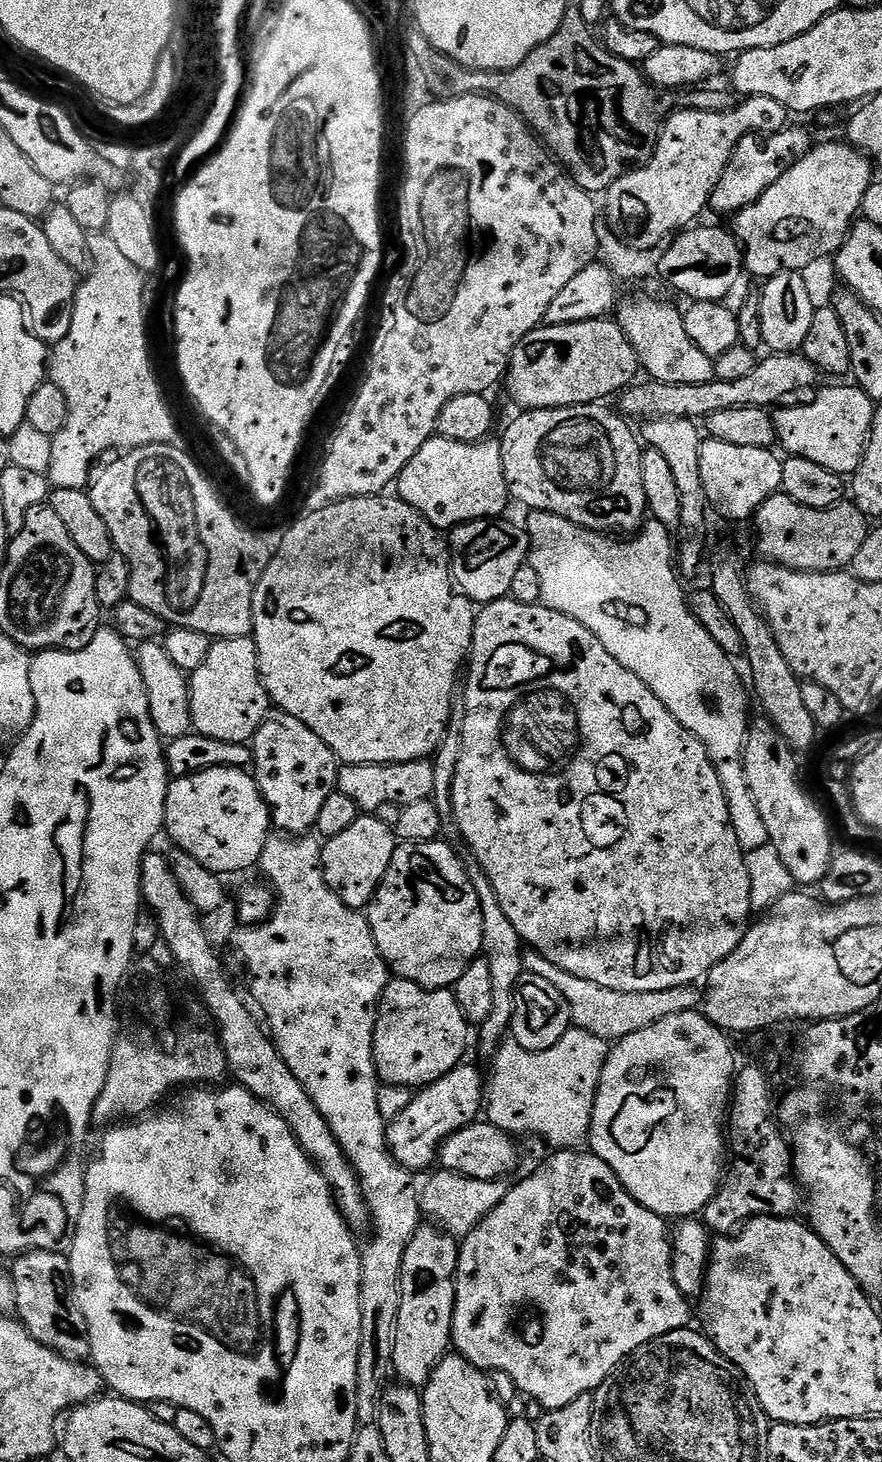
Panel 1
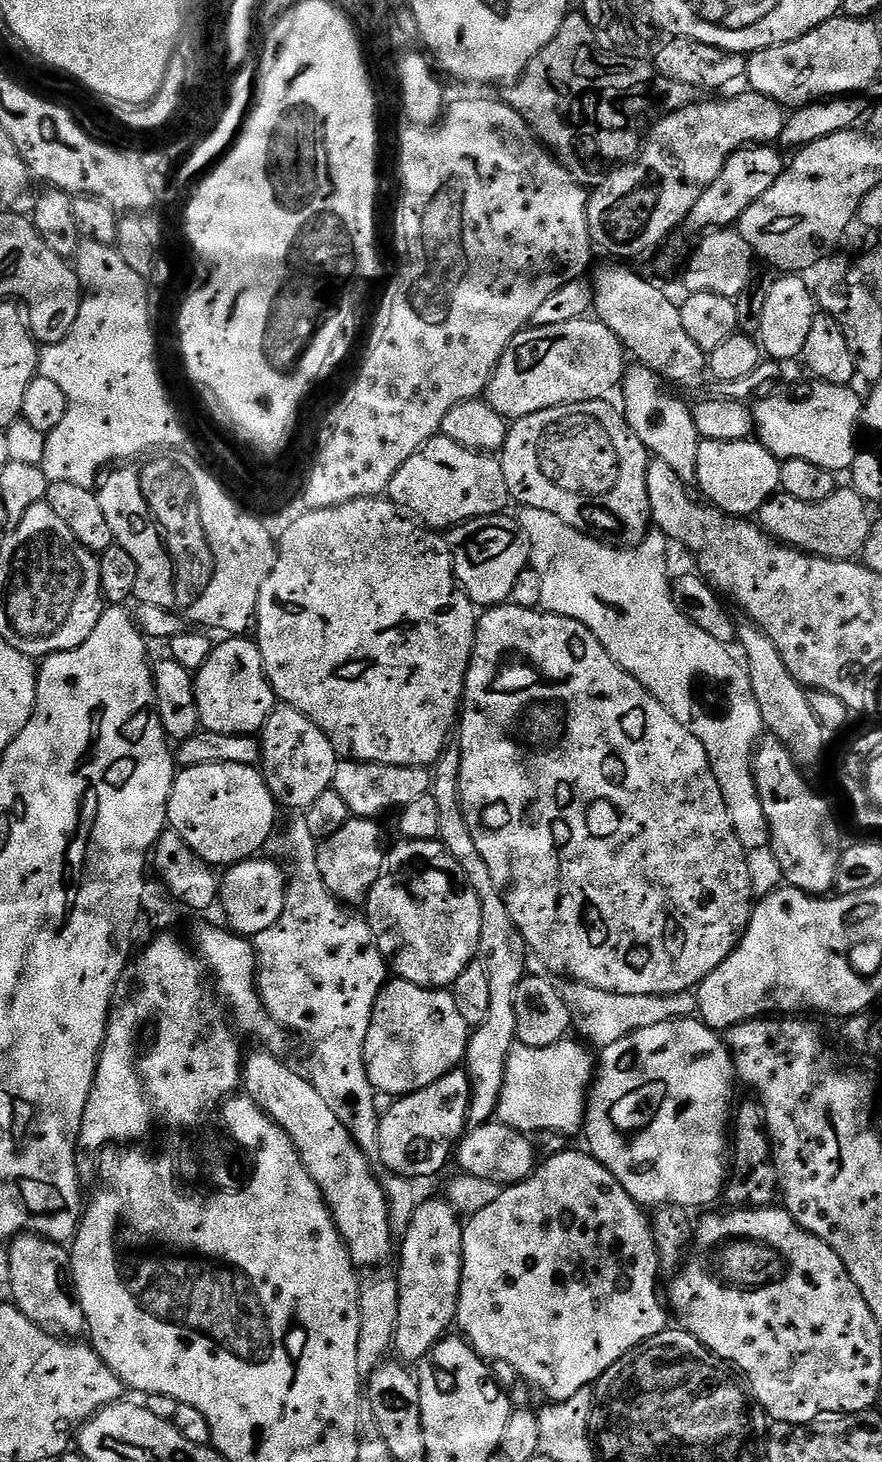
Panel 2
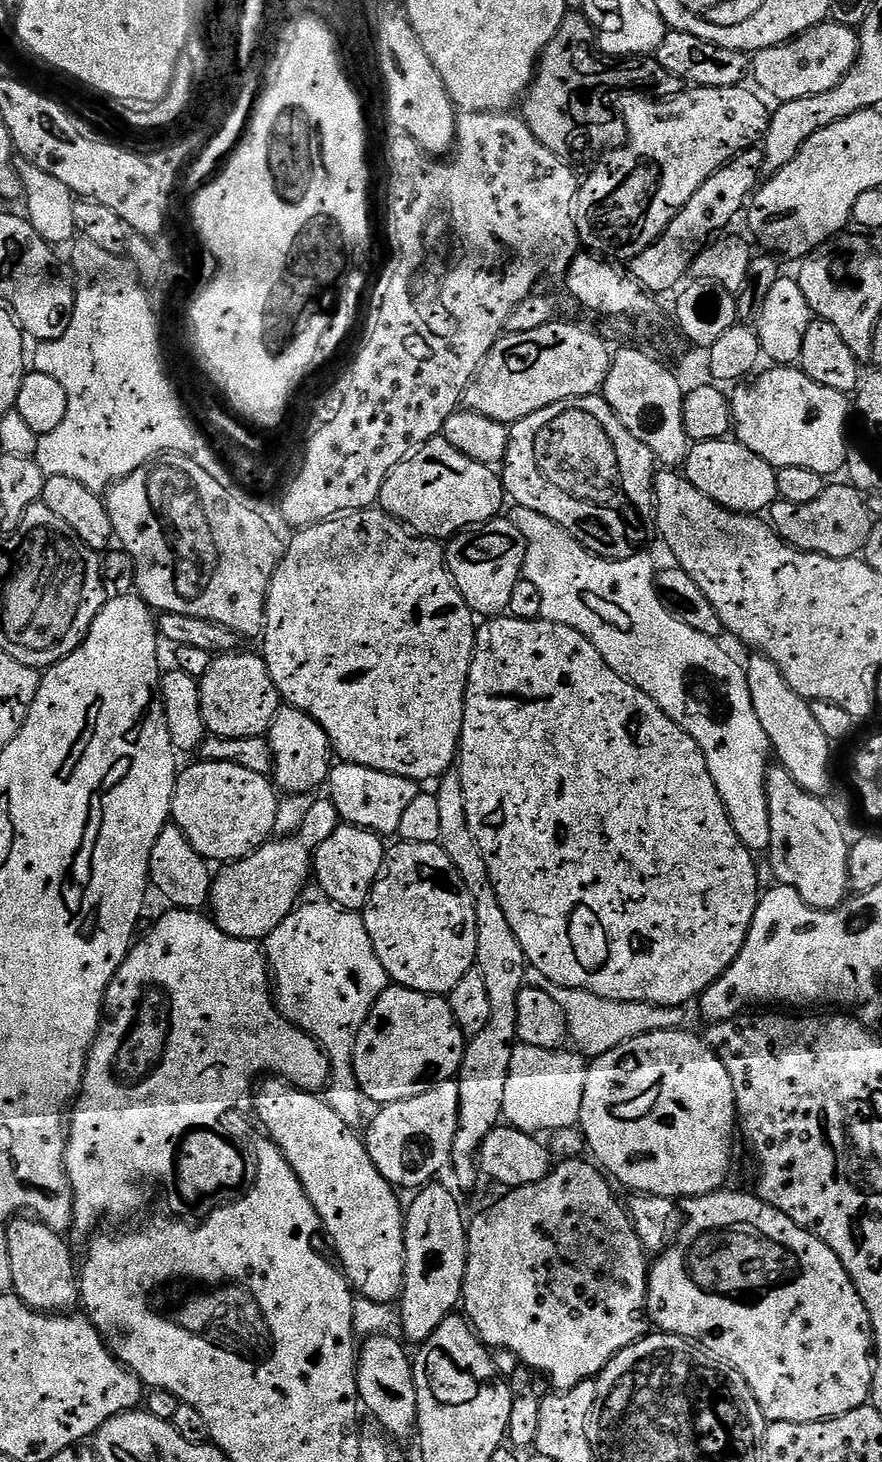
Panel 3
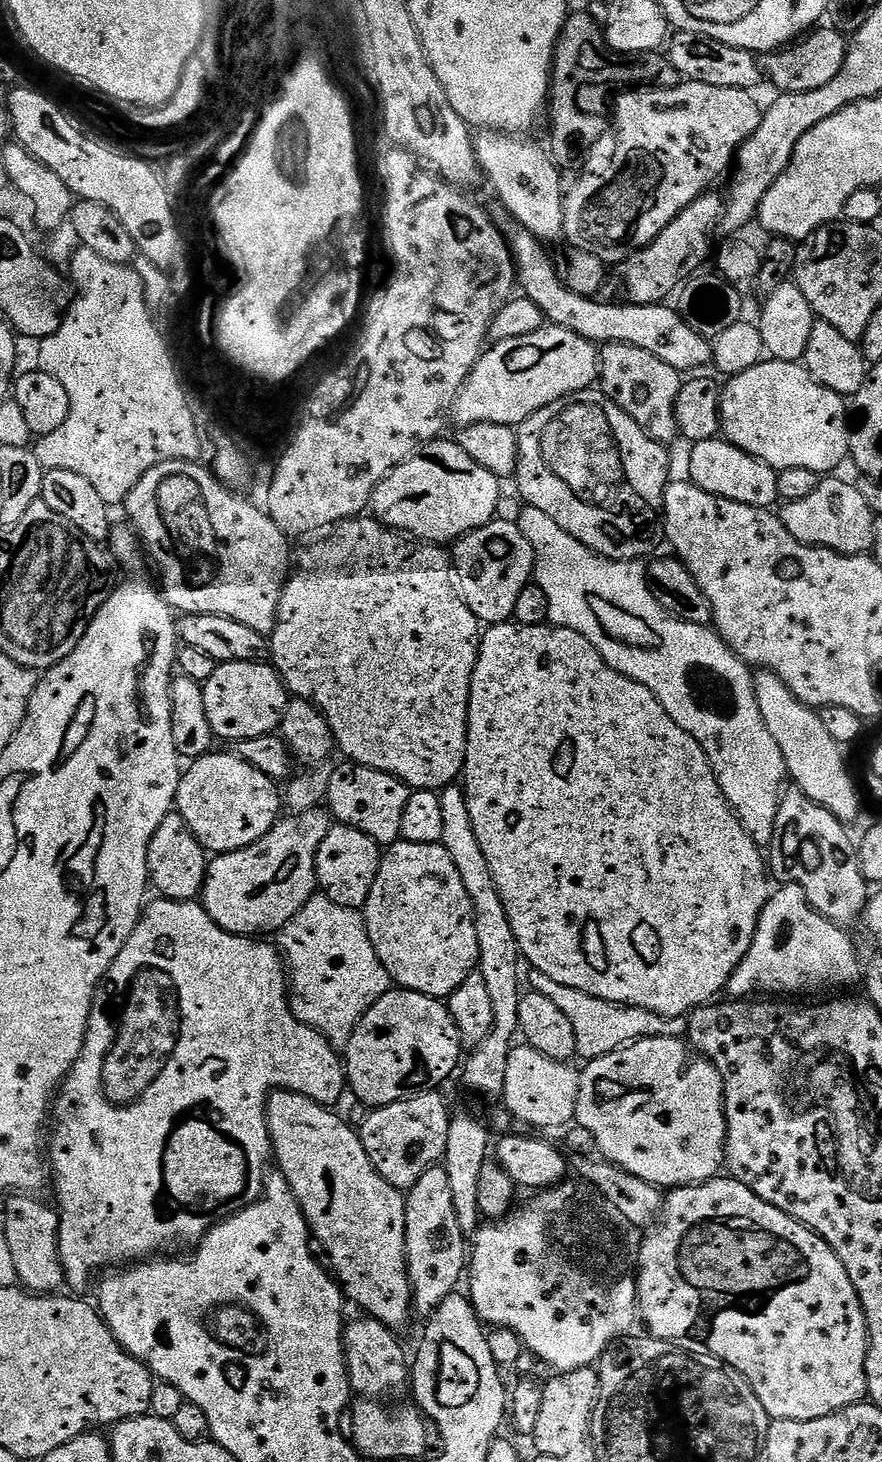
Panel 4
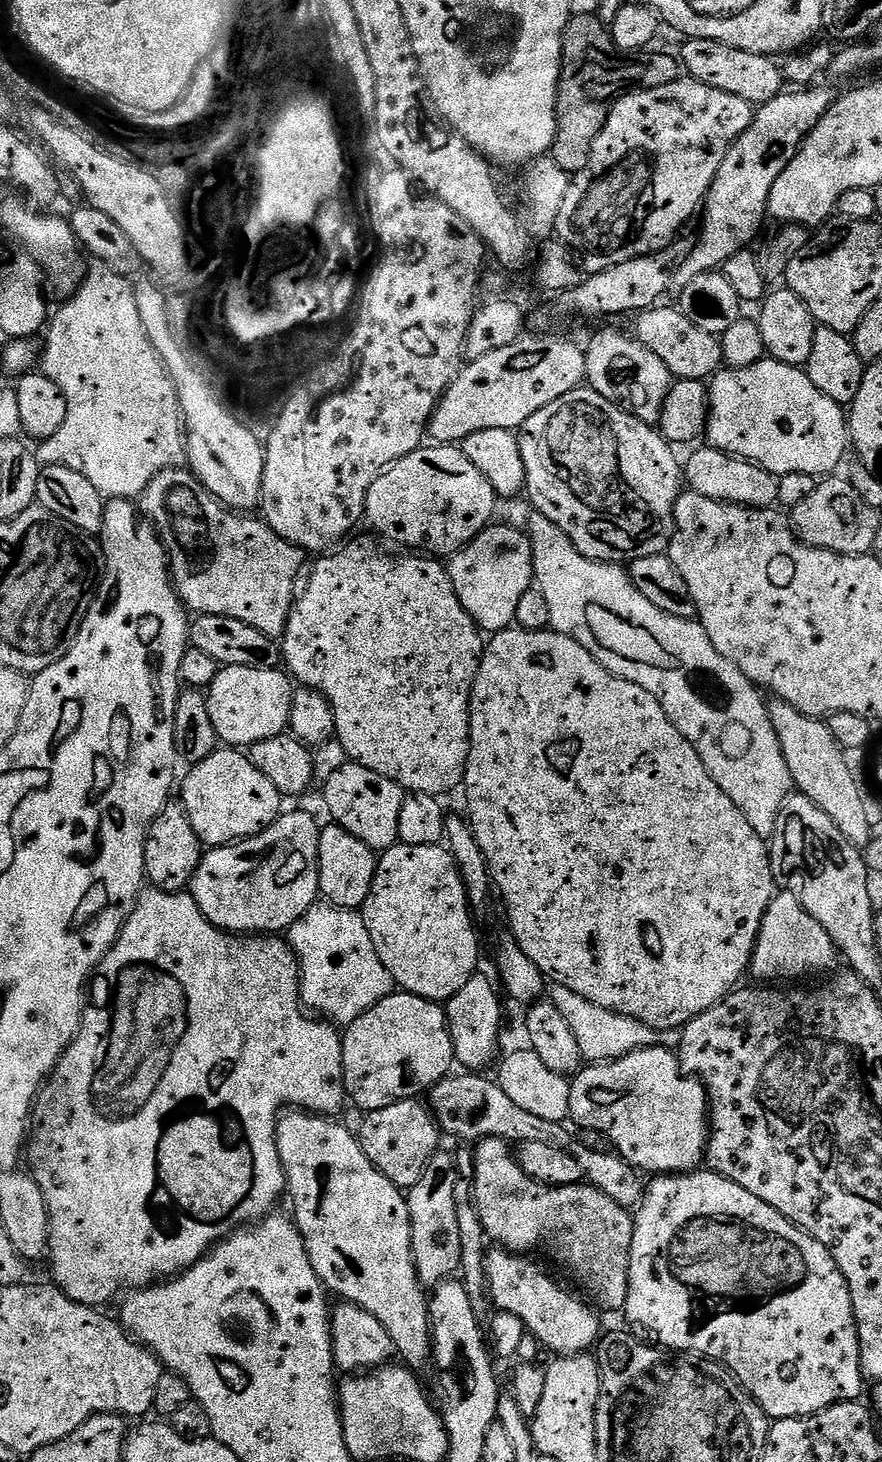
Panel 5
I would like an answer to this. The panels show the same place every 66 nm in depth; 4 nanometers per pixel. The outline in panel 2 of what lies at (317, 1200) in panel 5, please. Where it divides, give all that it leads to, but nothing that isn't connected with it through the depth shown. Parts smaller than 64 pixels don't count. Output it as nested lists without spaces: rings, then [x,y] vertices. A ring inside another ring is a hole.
[[[252,1052],[249,1056],[247,1053],[242,1060],[242,1092],[243,1095],[249,1096],[292,1140],[292,1144],[302,1158],[302,1166],[306,1166],[310,1178],[314,1178],[321,1194],[324,1195],[324,1203],[328,1205],[336,1229],[339,1230],[344,1245],[348,1247],[352,1262],[357,1269],[372,1270],[383,1265],[380,1263],[394,1252],[394,1244],[392,1248],[394,1233],[388,1213],[388,1195],[384,1192],[384,1185],[378,1176],[376,1180],[375,1174],[372,1173],[372,1168],[364,1157],[367,1156],[365,1151],[357,1146],[356,1140],[346,1130],[346,1126],[338,1122],[334,1110],[326,1106],[322,1094],[318,1094],[311,1079],[305,1073],[303,1076],[302,1073],[295,1072],[290,1065],[283,1064],[272,1052]]]

